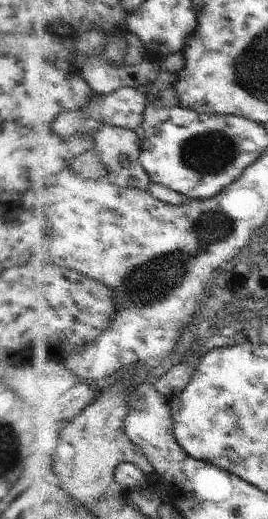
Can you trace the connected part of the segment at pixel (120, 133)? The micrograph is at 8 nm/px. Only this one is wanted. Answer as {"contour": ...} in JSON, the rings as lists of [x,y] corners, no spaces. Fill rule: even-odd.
{"contour":[[[104,123],[95,136],[95,148],[110,173],[108,179],[124,188],[149,190],[153,179],[142,163],[144,141],[138,132]]]}

